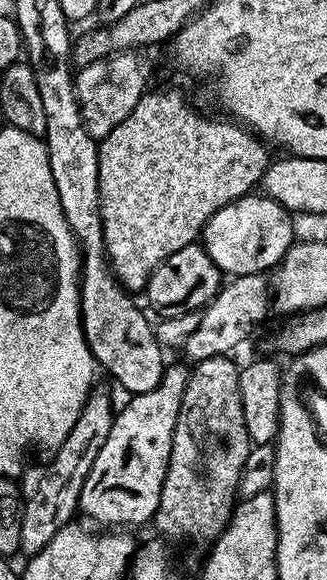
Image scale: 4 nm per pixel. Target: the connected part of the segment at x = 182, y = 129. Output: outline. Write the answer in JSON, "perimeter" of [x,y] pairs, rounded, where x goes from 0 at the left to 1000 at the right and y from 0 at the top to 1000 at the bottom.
{"perimeter":[[[498,152],[489,159],[453,155],[425,171],[419,183],[407,183],[407,197],[394,197],[394,203],[382,203],[382,210],[370,210],[370,217],[346,217],[346,224],[333,224],[327,236],[300,243],[303,367],[309,369],[315,402],[321,403],[327,452],[364,488],[388,498],[391,505],[434,505],[446,498],[468,466],[480,459],[492,459],[492,452],[505,452],[505,445],[517,445],[517,438],[541,438],[541,431],[599,419],[621,405],[621,391],[633,388],[639,376],[651,376],[651,369],[664,369],[664,362],[676,362],[691,352],[709,352],[719,345],[734,345],[737,340],[758,336],[777,326],[768,322],[777,317],[783,322],[801,312],[804,295],[813,293],[817,284],[835,274],[832,264],[817,264],[820,250],[795,241],[765,221],[706,203],[679,205],[642,207],[639,202],[618,200],[535,152]]]}

